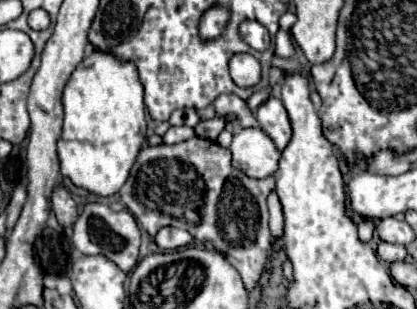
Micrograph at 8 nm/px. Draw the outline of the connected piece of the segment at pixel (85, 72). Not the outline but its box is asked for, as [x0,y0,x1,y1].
[58,51,146,195]

